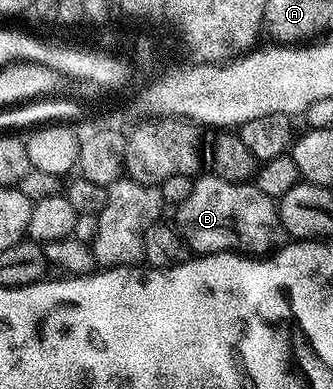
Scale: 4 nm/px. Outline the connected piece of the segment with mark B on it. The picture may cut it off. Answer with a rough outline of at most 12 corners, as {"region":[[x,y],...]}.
{"region":[[214,172],[174,211],[196,255],[284,245],[276,199]]}

